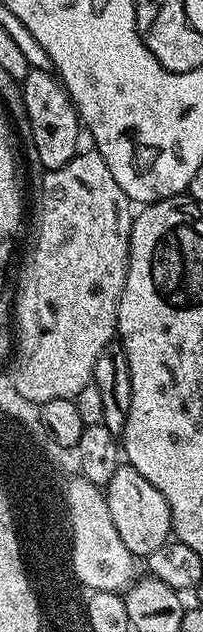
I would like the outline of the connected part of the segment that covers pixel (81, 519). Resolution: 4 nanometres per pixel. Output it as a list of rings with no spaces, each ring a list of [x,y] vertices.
[[[86,478],[73,482],[73,490],[69,490],[69,502],[73,502],[73,519],[70,521],[77,526],[77,574],[81,574],[81,586],[89,592],[128,590],[138,577],[139,562],[134,554],[127,552],[127,544],[123,544],[123,540],[119,540],[119,532],[115,532],[104,489],[91,484]]]

